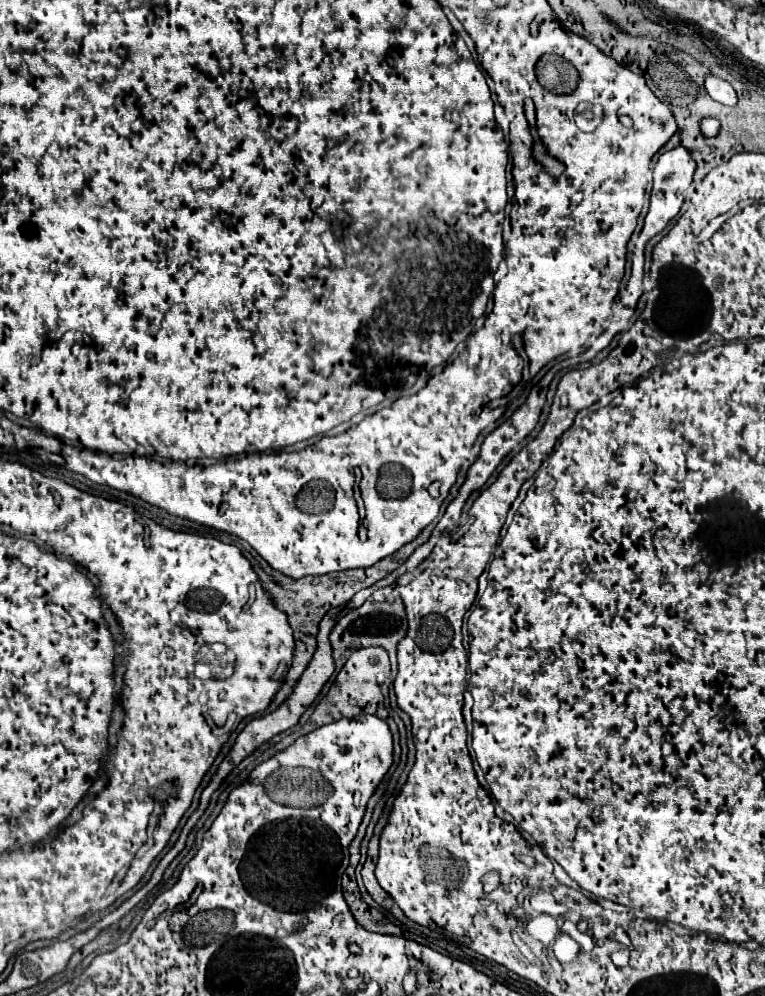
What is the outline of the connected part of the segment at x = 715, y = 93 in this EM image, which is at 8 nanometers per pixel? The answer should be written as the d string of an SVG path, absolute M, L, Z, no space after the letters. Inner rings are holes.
M714 74L706 76L706 90L712 96L712 100L716 100L716 102L720 102L724 106L734 106L736 104L734 88L726 80L722 80L722 78L714 76Z

